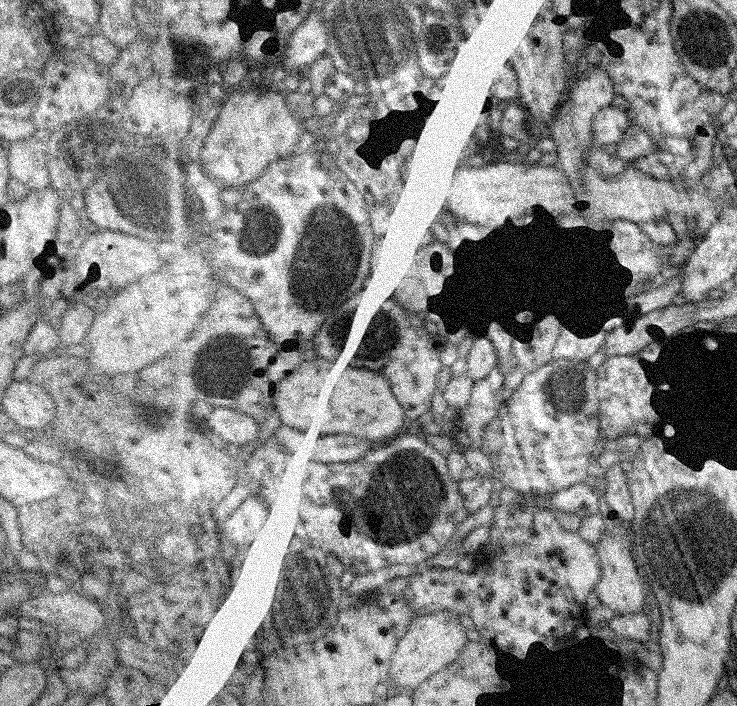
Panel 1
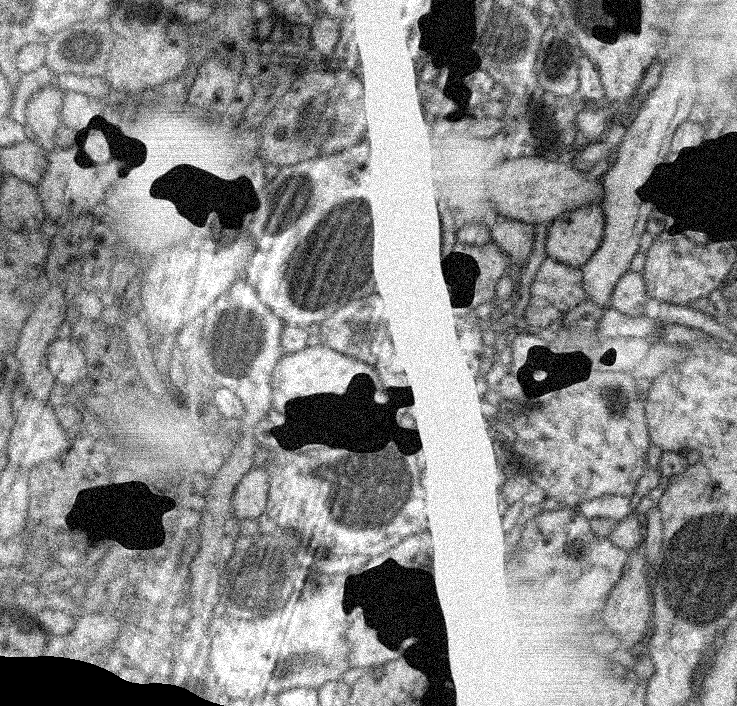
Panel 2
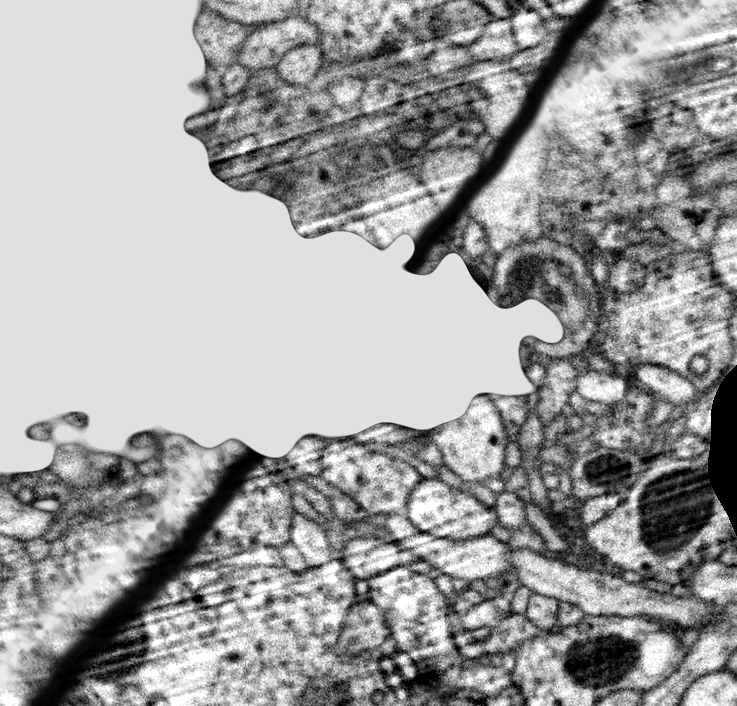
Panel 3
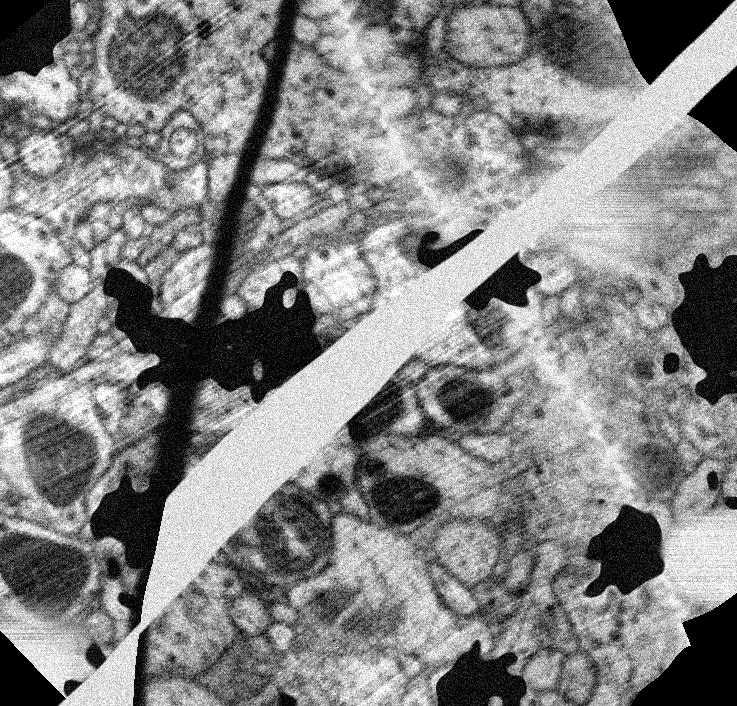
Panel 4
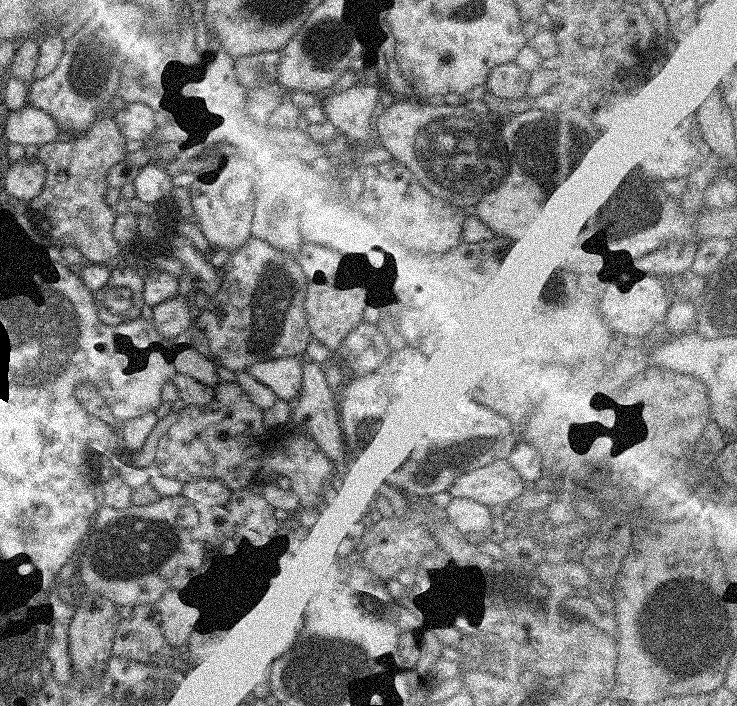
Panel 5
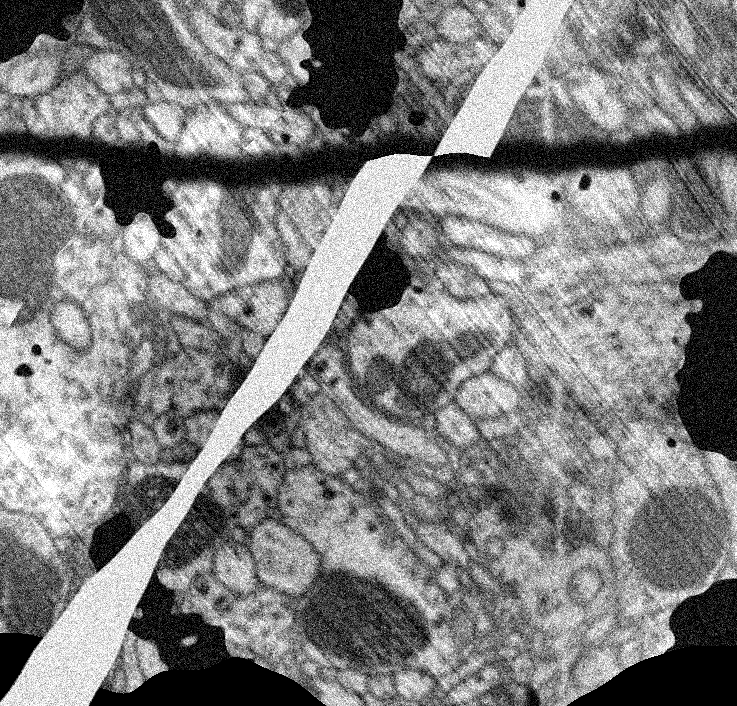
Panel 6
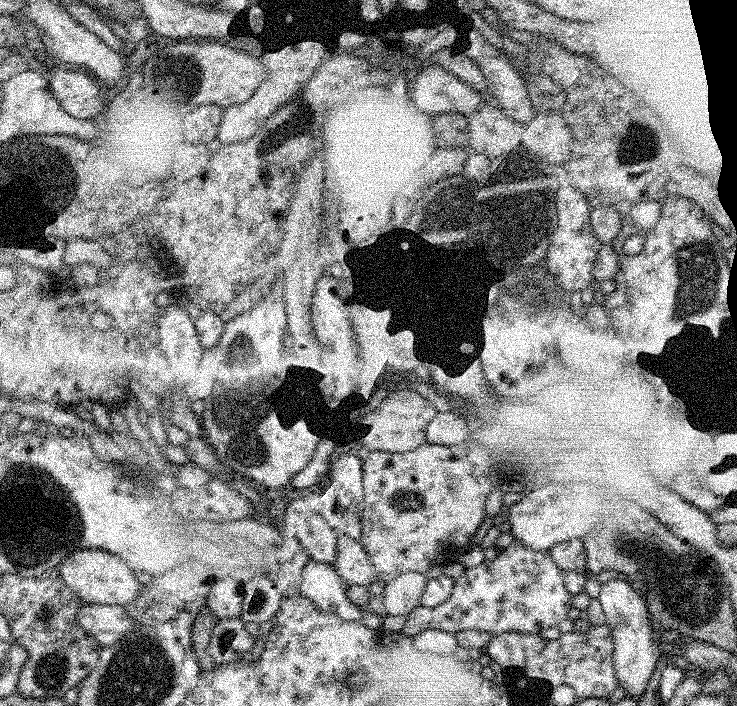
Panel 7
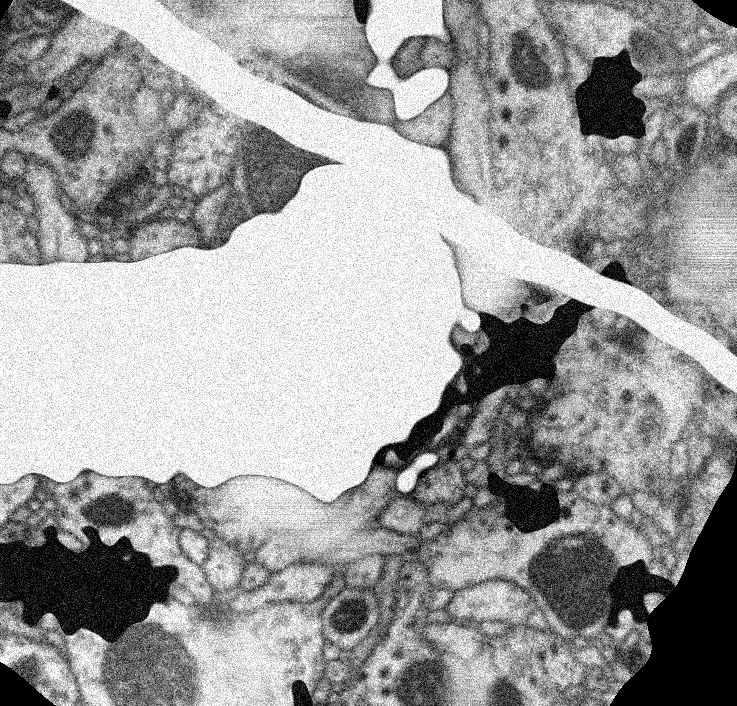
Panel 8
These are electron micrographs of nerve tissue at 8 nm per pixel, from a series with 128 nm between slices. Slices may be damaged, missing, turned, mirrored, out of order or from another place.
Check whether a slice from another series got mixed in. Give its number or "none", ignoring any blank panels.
none

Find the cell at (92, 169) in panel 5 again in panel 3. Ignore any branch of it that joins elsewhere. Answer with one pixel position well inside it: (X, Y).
(416, 611)

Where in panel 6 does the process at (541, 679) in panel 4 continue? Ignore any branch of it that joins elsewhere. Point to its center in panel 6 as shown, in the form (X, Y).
(736, 184)

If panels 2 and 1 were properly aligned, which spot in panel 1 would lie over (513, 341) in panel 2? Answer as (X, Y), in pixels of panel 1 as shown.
(466, 346)

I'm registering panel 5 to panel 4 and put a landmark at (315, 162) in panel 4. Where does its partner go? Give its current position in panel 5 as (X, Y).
(265, 416)

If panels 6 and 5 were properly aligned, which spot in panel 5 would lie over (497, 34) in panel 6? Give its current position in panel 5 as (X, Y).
(549, 86)

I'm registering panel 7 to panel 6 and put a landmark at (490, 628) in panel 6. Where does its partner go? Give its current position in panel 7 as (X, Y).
(11, 396)

